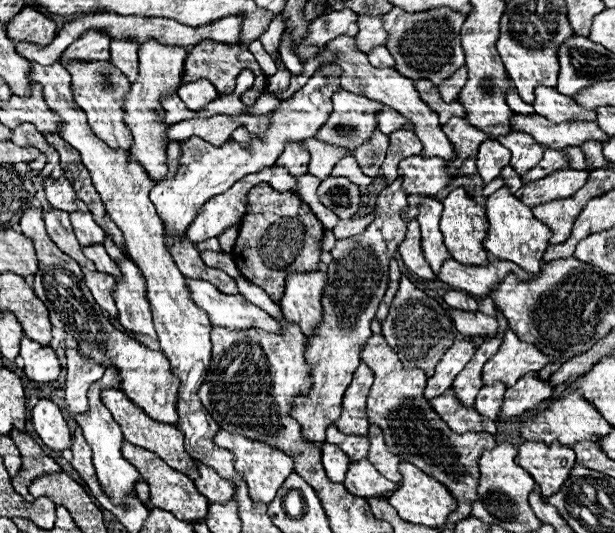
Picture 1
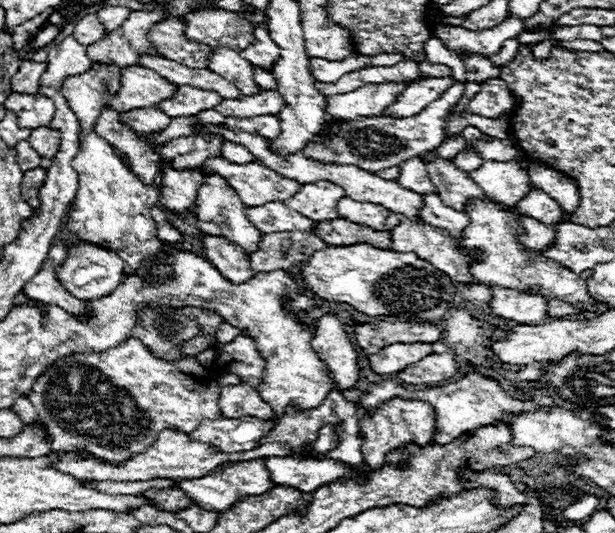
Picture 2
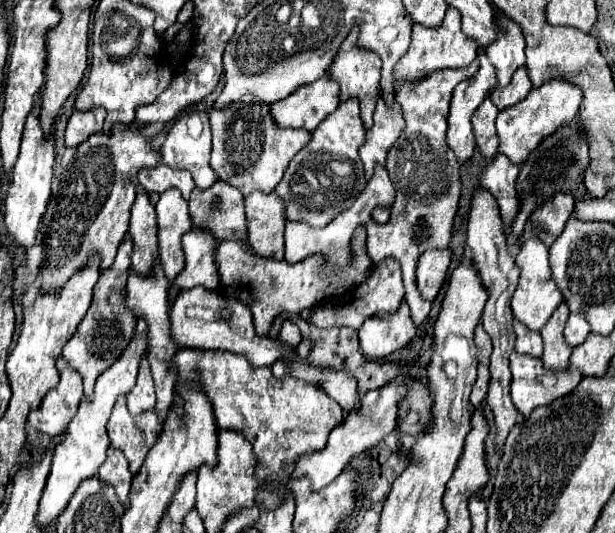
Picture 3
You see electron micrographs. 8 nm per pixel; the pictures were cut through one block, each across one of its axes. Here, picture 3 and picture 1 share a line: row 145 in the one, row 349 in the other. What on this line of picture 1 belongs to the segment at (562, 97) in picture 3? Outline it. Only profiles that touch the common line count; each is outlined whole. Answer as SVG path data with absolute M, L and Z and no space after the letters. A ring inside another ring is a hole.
M512 330L504 334L504 342L500 350L484 364L484 384L490 382L506 382L506 386L514 386L514 382L528 372L536 372L550 364L550 358L542 354L534 344L522 342Z

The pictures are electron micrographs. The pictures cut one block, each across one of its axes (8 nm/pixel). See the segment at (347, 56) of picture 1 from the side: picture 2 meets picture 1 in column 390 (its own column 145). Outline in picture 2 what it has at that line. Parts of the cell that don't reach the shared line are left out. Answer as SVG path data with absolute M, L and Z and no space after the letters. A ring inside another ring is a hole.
M128 66L122 68L122 90L110 100L110 108L120 114L134 108L156 108L176 90L178 86L166 82L158 72L144 66Z

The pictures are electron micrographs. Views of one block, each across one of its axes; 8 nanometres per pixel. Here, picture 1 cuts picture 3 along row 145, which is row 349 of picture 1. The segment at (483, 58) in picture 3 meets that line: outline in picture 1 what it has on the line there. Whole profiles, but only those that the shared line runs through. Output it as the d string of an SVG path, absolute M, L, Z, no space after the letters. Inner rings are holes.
M454 342L454 346L450 346L446 350L446 354L442 356L442 360L436 364L436 374L428 378L428 386L424 396L426 398L436 398L440 396L444 390L448 390L456 378L456 374L466 366L466 362L470 362L470 358L474 356L474 344L472 342Z

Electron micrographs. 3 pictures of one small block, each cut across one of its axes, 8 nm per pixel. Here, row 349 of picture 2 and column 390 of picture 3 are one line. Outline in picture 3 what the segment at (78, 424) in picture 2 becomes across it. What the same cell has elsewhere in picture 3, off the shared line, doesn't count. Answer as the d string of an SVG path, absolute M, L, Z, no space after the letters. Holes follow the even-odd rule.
M378 100L376 112L374 112L374 126L368 130L366 142L360 148L360 160L364 162L366 178L372 176L372 170L376 164L384 164L390 146L396 142L402 130L404 130L404 122L402 122L398 104L394 104L390 110L384 106L382 100Z

